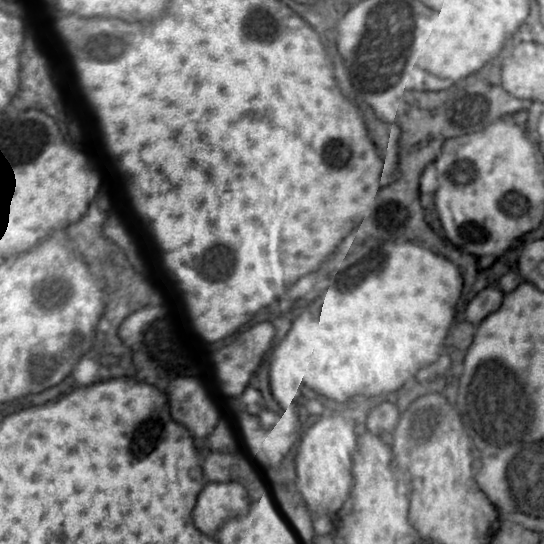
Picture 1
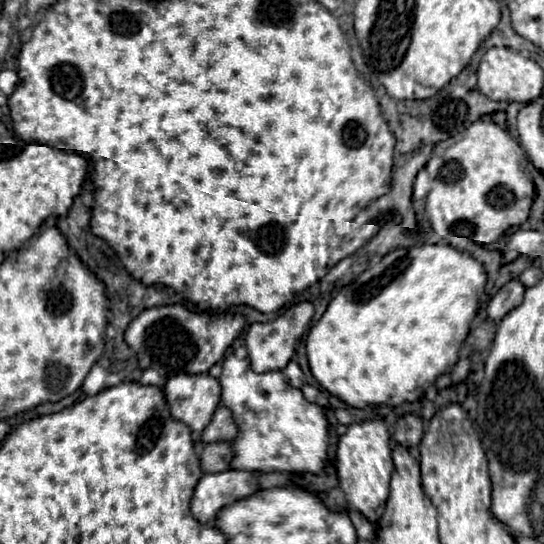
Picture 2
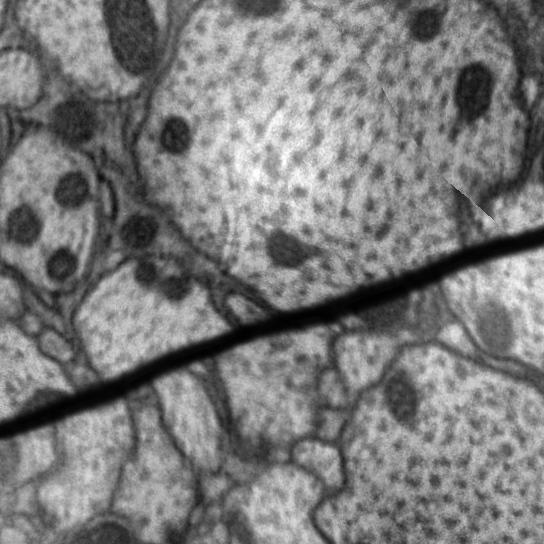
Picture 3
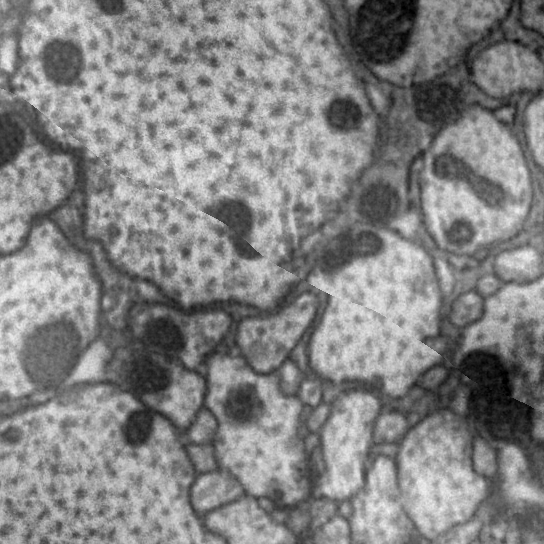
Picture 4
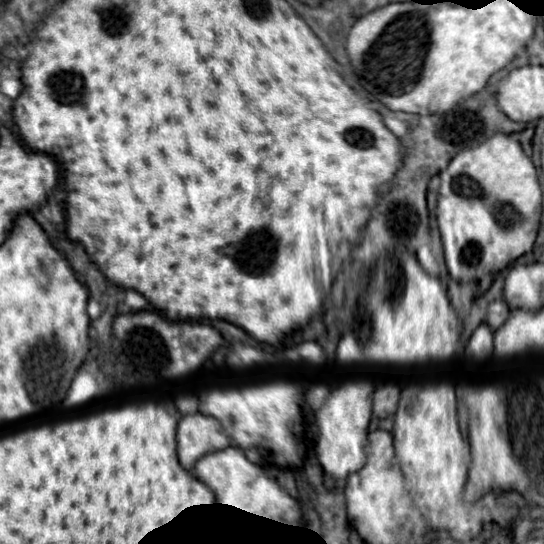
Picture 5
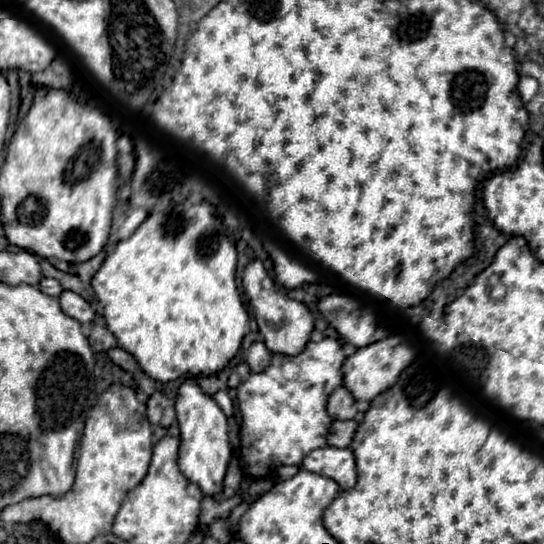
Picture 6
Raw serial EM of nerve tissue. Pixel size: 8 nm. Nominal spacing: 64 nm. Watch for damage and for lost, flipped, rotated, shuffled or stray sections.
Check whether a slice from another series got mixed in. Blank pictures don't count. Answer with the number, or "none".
none

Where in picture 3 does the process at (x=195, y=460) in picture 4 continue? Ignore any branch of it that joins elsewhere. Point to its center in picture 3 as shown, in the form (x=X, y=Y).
(x=329, y=424)

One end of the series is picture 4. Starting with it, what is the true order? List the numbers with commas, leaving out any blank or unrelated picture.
4, 5, 6, 3, 2, 1

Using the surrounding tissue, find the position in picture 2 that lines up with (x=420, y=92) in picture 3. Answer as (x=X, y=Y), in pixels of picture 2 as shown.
(x=123, y=80)

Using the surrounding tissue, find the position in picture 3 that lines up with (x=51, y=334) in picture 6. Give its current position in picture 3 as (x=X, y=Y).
(x=32, y=374)

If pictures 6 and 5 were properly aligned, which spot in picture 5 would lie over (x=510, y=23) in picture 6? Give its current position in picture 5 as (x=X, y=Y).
(x=30, y=31)

